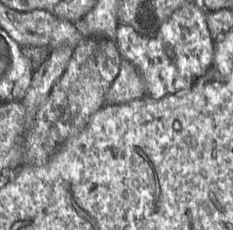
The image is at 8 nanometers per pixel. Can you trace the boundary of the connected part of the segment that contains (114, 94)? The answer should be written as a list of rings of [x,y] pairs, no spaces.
[[[121,59],[120,71],[107,91],[105,105],[117,105],[142,98],[146,95],[144,83],[137,69]]]

